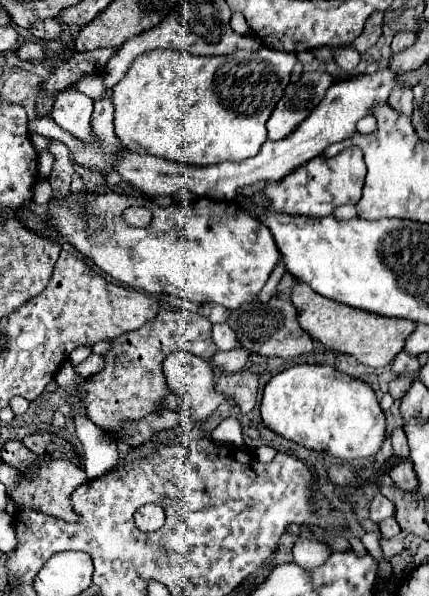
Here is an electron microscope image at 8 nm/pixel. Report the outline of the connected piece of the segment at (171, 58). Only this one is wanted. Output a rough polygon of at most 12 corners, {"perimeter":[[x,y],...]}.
{"perimeter":[[140,55],[114,87],[124,149],[246,161],[296,55]]}

